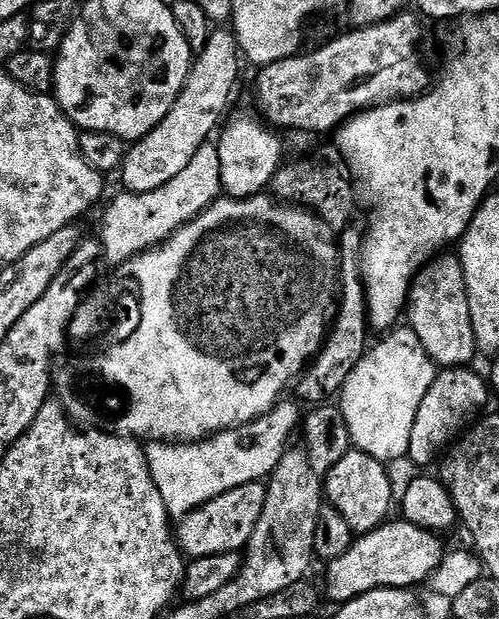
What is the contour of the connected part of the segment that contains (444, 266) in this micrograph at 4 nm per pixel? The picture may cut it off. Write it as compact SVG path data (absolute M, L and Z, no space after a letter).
M451 253L436 256L419 271L407 294L405 319L411 331L421 337L424 356L432 364L443 369L474 364L477 344L473 317L469 313L464 267L458 256Z

